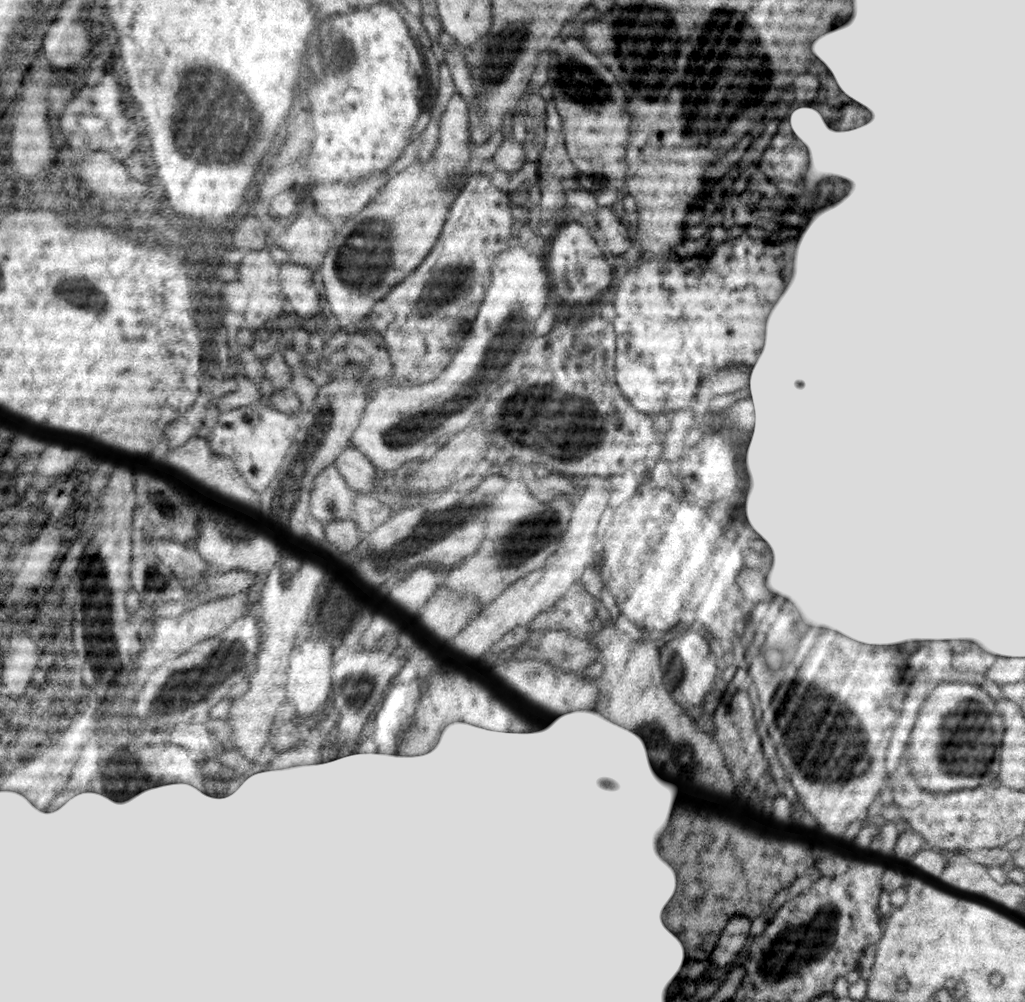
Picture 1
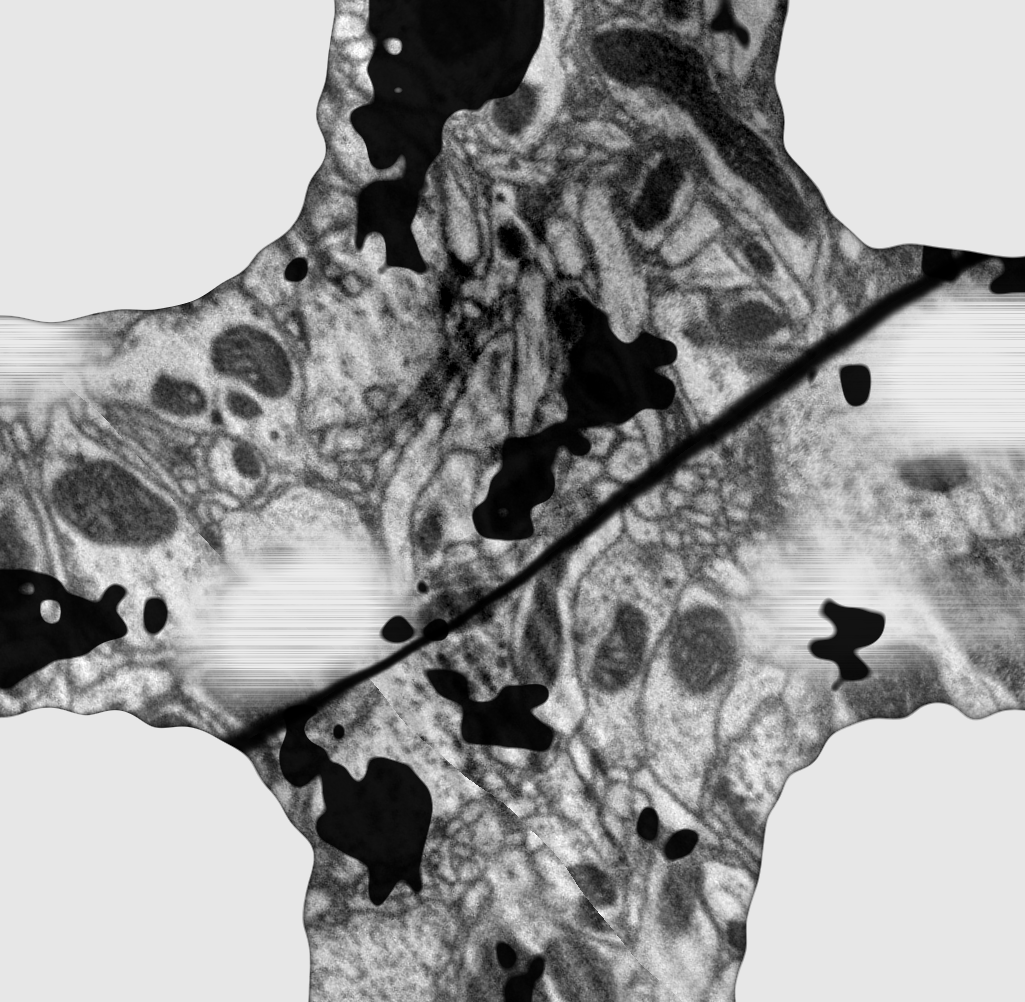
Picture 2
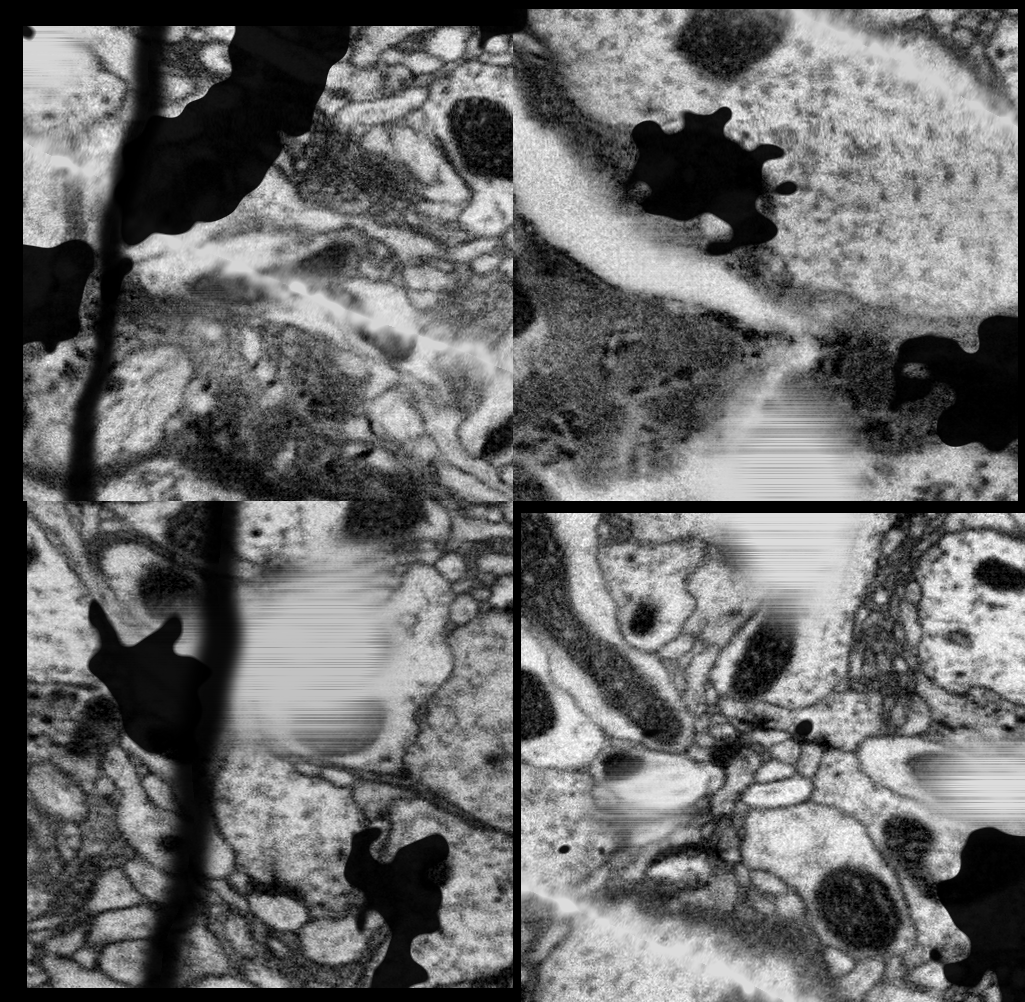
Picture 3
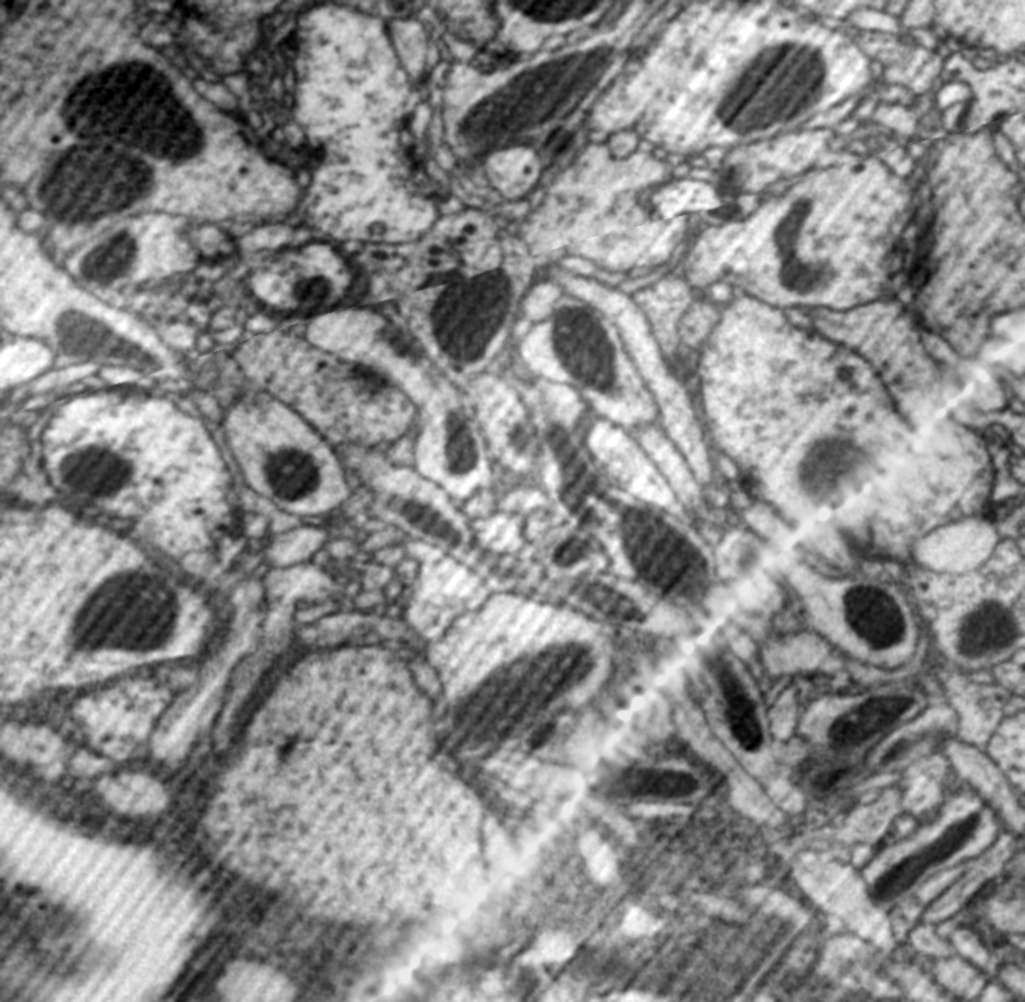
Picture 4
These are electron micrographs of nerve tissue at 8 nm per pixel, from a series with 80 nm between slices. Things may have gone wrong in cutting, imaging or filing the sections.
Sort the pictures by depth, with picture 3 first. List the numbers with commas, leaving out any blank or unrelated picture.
3, 2, 1, 4

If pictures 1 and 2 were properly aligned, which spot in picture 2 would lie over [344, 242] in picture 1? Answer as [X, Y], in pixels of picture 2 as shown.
[730, 643]

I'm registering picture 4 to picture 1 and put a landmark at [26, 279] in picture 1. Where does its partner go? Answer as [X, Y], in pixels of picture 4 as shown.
[264, 804]

